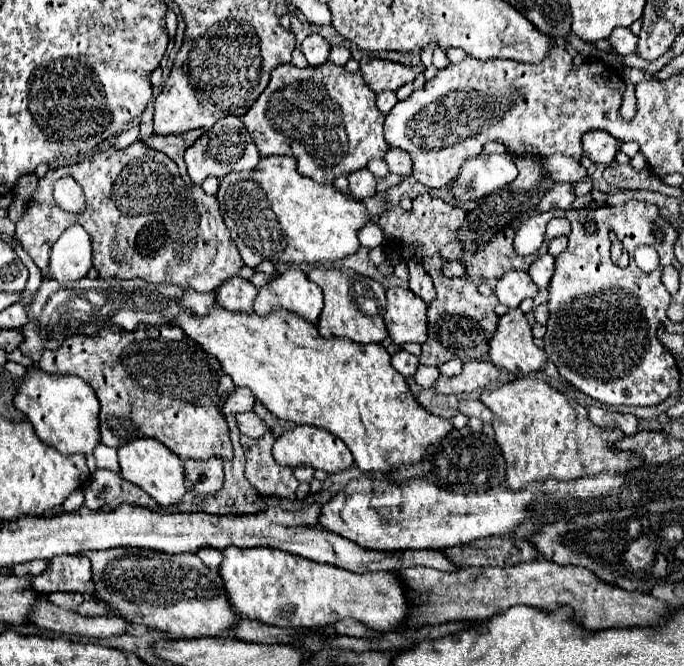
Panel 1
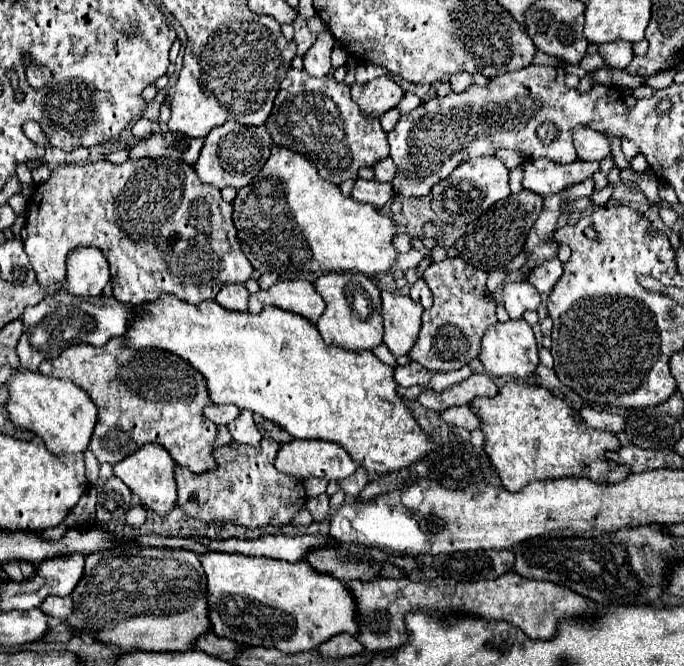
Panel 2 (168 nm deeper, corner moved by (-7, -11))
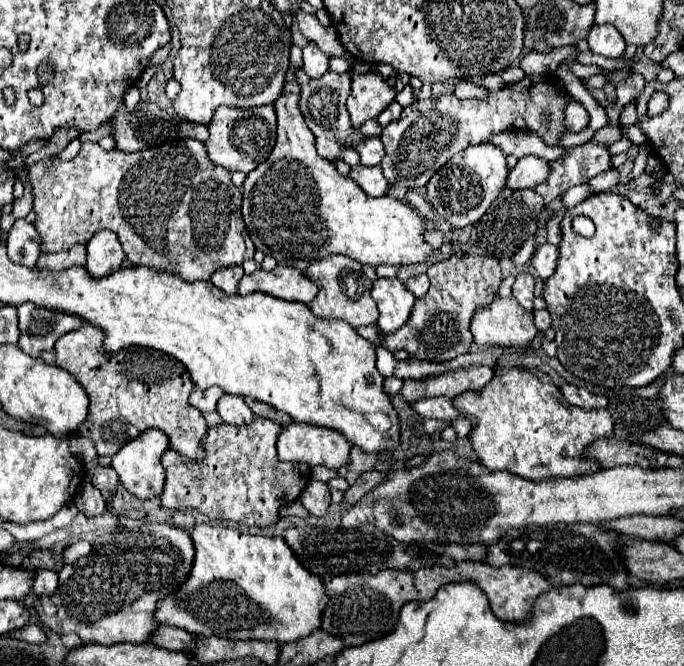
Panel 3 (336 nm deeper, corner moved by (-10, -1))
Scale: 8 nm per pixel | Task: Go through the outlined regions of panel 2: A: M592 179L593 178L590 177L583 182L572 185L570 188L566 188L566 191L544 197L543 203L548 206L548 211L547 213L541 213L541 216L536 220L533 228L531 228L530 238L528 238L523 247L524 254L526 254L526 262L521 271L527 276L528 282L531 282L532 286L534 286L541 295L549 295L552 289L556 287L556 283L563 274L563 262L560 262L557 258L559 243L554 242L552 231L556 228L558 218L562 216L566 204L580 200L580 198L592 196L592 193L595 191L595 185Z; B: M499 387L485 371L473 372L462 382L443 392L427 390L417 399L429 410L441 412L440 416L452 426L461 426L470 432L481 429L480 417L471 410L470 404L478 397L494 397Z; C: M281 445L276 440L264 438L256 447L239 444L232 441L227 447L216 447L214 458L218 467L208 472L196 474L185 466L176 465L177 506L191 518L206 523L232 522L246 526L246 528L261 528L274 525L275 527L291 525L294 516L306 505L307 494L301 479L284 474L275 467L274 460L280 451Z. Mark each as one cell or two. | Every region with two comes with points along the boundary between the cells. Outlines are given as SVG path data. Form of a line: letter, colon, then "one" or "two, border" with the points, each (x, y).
A: two, border (556, 258), (544, 261), (527, 276)
B: two, border (469, 405), (453, 405), (441, 412)
C: one

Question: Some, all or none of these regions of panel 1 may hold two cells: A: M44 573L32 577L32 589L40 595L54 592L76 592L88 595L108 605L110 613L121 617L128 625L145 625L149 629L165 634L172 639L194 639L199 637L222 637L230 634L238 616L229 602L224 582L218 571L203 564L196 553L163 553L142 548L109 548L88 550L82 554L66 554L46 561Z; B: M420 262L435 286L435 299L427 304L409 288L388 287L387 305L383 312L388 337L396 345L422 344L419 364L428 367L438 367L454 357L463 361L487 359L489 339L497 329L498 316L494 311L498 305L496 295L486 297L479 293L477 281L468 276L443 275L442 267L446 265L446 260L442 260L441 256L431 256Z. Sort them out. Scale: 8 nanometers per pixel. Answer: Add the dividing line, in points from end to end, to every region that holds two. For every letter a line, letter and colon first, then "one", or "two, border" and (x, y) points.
A: two, border (81, 554), (90, 562), (93, 584), (90, 596)
B: two, border (427, 304), (425, 311), (427, 335), (424, 344)

